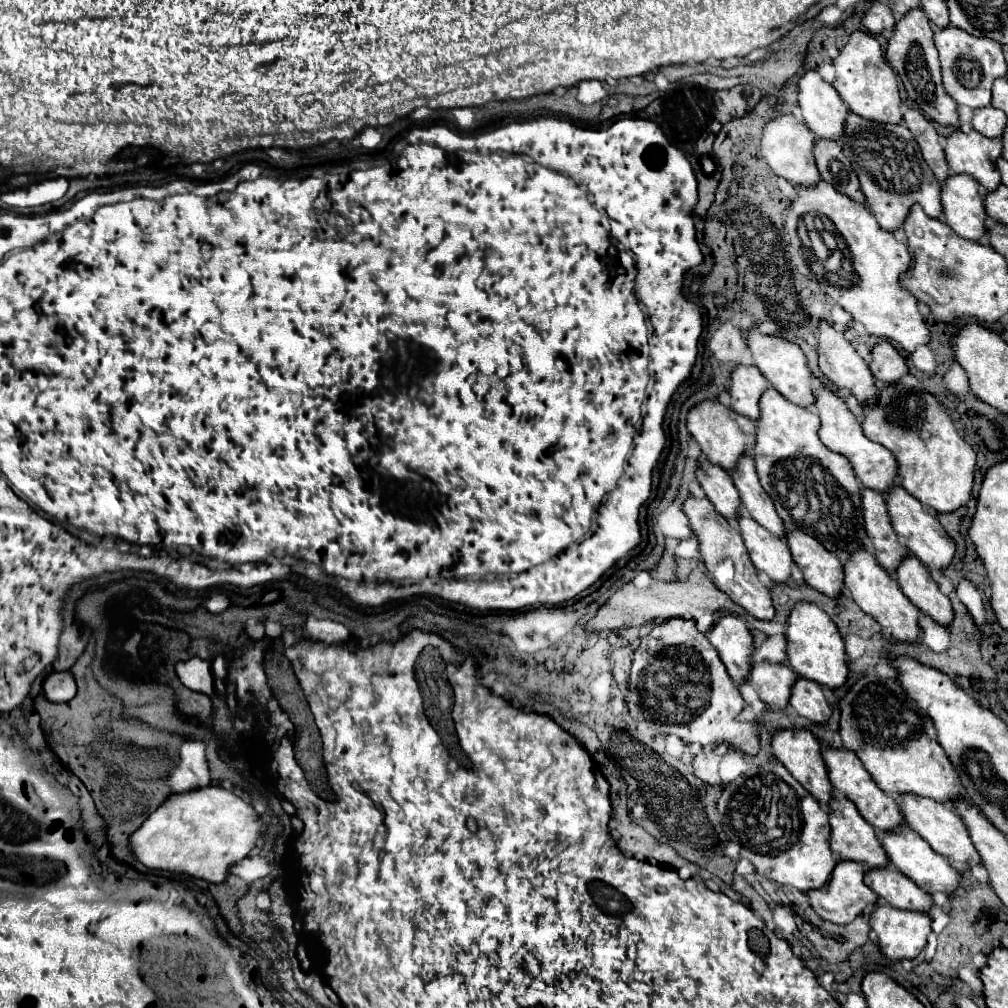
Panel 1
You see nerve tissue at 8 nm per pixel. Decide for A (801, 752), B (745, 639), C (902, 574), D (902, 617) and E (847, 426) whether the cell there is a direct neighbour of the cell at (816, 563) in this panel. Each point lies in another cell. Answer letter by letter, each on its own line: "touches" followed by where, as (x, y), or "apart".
A: apart
B: apart
C: apart
D: touches (843, 577)
E: apart

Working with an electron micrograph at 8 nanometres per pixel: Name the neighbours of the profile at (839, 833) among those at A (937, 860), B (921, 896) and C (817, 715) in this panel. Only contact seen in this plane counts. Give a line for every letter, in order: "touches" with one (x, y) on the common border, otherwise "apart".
A: touches (884, 849)
B: touches (878, 868)
C: apart

